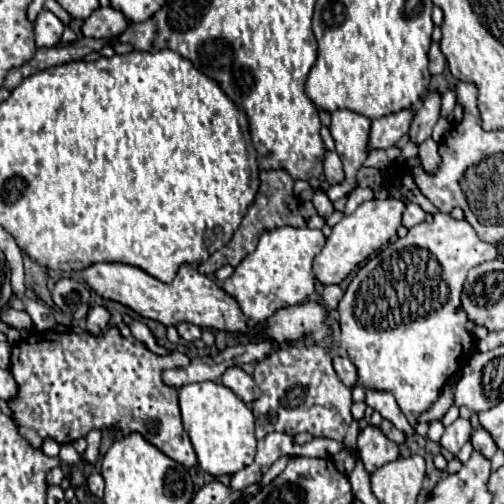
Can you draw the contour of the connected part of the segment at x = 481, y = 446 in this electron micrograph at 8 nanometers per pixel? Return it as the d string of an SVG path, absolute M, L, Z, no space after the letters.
M485 428L475 430L473 436L471 436L471 442L473 442L473 448L475 448L477 452L481 452L485 458L493 458L493 454L497 452L495 442L493 442L491 434L489 434Z

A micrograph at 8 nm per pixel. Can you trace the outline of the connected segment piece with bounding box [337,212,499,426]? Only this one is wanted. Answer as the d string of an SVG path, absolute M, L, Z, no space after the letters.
M439 212L433 216L433 222L413 226L405 238L399 238L369 258L351 280L343 300L339 302L337 312L341 324L341 344L345 344L351 362L357 366L359 382L365 388L391 392L411 426L415 426L417 418L431 408L447 380L471 358L475 340L465 328L467 318L465 310L461 310L463 282L473 266L495 260L497 254L497 246L479 240L469 222L453 220Z

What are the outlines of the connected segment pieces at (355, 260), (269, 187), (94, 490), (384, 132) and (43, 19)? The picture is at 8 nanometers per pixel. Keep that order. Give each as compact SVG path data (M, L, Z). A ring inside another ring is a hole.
M369 200L363 202L353 214L343 216L341 222L333 226L331 236L327 238L323 250L313 260L313 272L315 278L321 284L341 284L341 280L359 266L369 254L378 251L388 244L397 235L397 228L401 226L401 214L405 210L405 204L399 200Z
M261 170L261 188L255 196L255 202L251 204L251 208L247 210L247 216L243 218L239 230L235 232L235 236L231 238L229 244L225 244L219 252L211 254L207 262L203 262L199 266L199 270L207 276L211 276L217 268L221 268L221 264L231 264L237 266L249 252L255 250L257 240L263 232L281 228L281 226L305 226L305 220L301 216L301 202L295 198L293 194L293 178L289 174L285 174L283 170Z
M91 474L89 476L89 480L87 480L87 484L89 484L89 492L93 494L93 496L97 496L97 498L103 498L103 476L101 474Z
M401 110L373 120L369 134L369 150L387 150L395 146L401 140L401 136L409 132L411 120L413 120L411 110Z
M41 10L33 24L37 48L55 46L63 34L63 28L65 28L65 24L55 14L51 14L49 10Z

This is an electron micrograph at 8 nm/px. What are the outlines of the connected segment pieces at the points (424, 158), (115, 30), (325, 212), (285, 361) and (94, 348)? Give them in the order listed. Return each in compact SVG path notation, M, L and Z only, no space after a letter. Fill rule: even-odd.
M427 138L421 146L419 146L419 158L421 158L421 166L425 168L425 170L429 170L431 172L431 166L433 166L433 170L439 166L439 154L437 154L437 142L435 140L431 140L431 138Z
M107 6L107 8L97 8L81 26L83 36L87 38L111 38L111 36L119 36L125 28L129 26L129 22L125 20L125 16Z
M317 192L317 194L313 196L313 204L315 204L319 216L323 216L323 218L329 218L329 216L331 216L333 204L331 204L331 200L329 200L323 192Z
M289 344L277 348L263 362L257 362L253 380L261 396L253 400L251 408L257 420L257 438L269 432L309 432L315 438L331 438L343 442L345 432L353 420L351 416L351 388L347 388L335 374L329 350L321 344Z
M117 328L99 336L55 330L33 332L13 344L11 374L19 384L19 398L11 400L9 406L17 430L35 448L41 448L45 436L65 444L85 438L91 428L113 426L123 434L143 434L171 460L193 468L197 454L181 424L177 388L161 382L163 370L187 364L185 354L175 350L159 356L133 336L123 338Z

